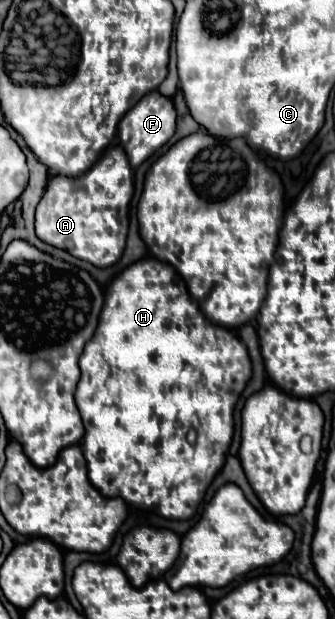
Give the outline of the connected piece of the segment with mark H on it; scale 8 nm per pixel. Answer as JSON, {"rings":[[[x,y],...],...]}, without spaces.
{"rings":[[[144,257],[136,263],[132,263],[130,267],[126,267],[108,287],[106,301],[104,301],[100,321],[98,321],[98,329],[96,329],[94,337],[86,343],[84,353],[79,358],[79,367],[82,377],[78,381],[74,398],[82,421],[84,421],[84,429],[86,429],[82,447],[84,447],[84,457],[88,463],[88,479],[92,481],[92,485],[104,497],[122,497],[126,503],[132,503],[132,505],[160,507],[162,515],[168,519],[194,517],[208,485],[212,483],[212,479],[220,471],[220,467],[224,465],[226,451],[230,455],[238,455],[241,440],[232,438],[232,433],[234,433],[232,411],[234,411],[234,405],[236,405],[240,393],[246,387],[246,379],[250,379],[250,375],[252,375],[252,365],[250,365],[246,345],[232,331],[228,331],[222,325],[216,325],[204,317],[204,313],[198,309],[198,305],[192,301],[192,297],[186,289],[186,283],[182,281],[182,277],[176,277],[176,271],[170,265],[158,261],[156,257]]]}

